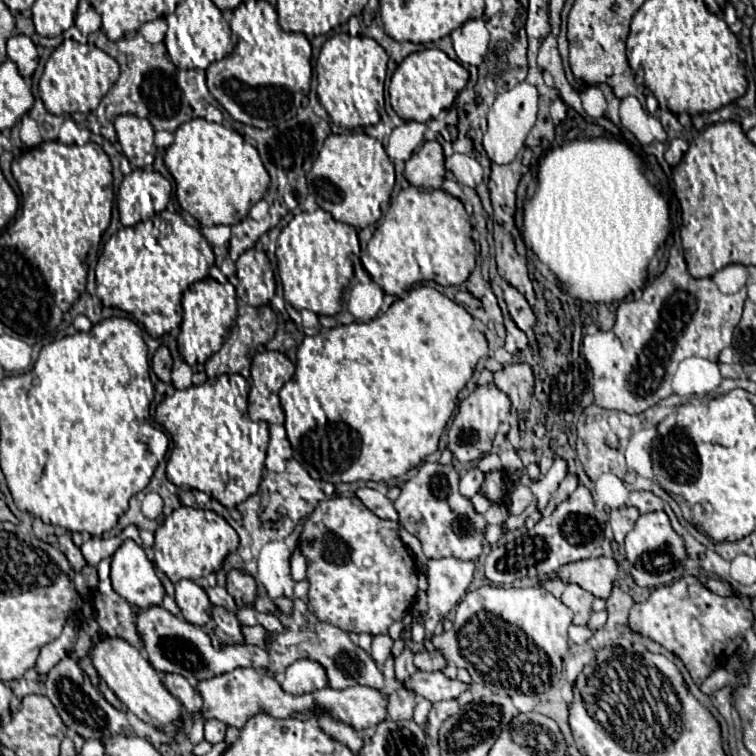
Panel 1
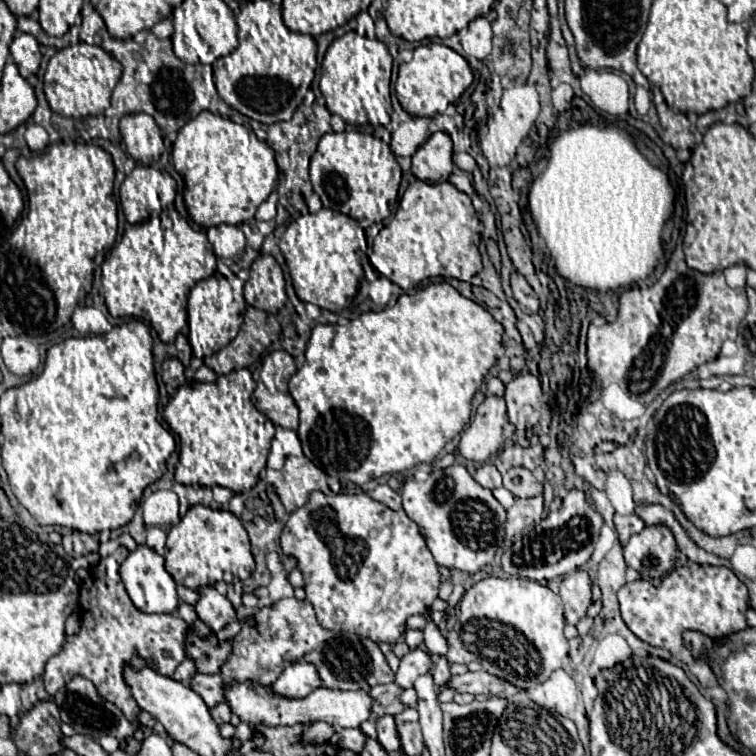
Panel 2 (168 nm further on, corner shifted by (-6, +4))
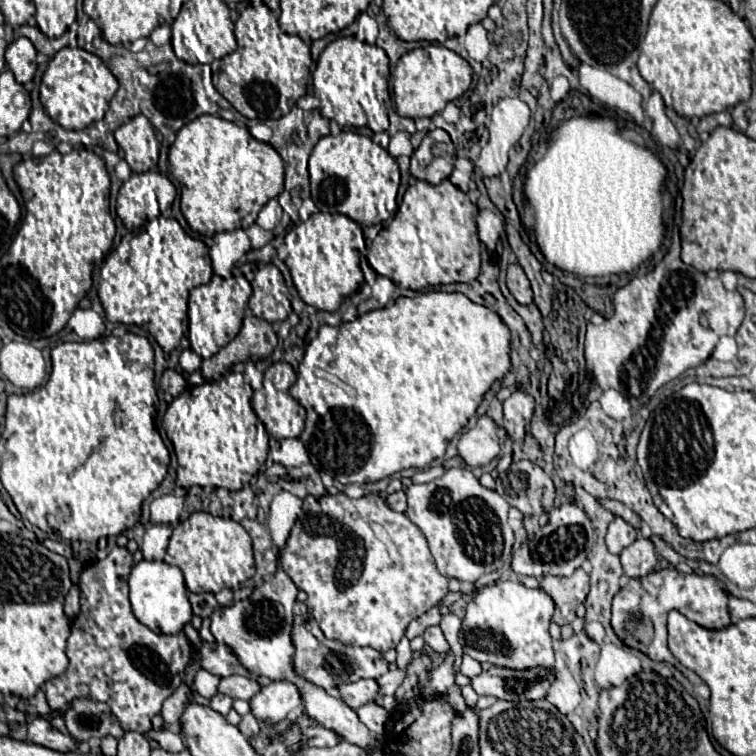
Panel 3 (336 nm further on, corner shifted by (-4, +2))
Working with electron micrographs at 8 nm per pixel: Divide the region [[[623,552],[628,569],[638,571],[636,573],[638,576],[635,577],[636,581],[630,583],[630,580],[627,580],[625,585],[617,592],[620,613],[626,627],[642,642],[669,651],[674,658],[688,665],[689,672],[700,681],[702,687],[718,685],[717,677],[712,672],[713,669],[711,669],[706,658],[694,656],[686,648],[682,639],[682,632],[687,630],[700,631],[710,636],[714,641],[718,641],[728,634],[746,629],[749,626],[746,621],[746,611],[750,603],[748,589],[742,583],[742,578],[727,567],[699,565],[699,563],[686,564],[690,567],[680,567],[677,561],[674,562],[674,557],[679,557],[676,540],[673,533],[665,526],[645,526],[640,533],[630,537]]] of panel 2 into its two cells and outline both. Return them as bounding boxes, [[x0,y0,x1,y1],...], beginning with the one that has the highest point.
[[623,526,679,582],[617,563,750,687]]

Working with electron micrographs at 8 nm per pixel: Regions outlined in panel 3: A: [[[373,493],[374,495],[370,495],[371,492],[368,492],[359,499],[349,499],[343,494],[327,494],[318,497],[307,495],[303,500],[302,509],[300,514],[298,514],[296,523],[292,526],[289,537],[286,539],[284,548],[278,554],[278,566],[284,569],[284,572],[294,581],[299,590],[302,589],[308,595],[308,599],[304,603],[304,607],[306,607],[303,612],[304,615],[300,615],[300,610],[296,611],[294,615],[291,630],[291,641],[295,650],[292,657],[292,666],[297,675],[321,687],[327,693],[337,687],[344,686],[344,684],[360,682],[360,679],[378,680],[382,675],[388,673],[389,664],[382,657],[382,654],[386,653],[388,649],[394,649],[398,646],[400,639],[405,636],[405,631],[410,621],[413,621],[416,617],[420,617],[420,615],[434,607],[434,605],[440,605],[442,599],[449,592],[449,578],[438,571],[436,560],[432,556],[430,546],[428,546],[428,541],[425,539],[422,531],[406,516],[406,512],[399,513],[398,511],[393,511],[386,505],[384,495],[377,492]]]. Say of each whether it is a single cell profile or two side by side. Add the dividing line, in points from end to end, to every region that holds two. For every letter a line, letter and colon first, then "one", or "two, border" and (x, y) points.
A: two, border (305, 611), (311, 614), (323, 634), (328, 638), (359, 646), (369, 646), (382, 653)

